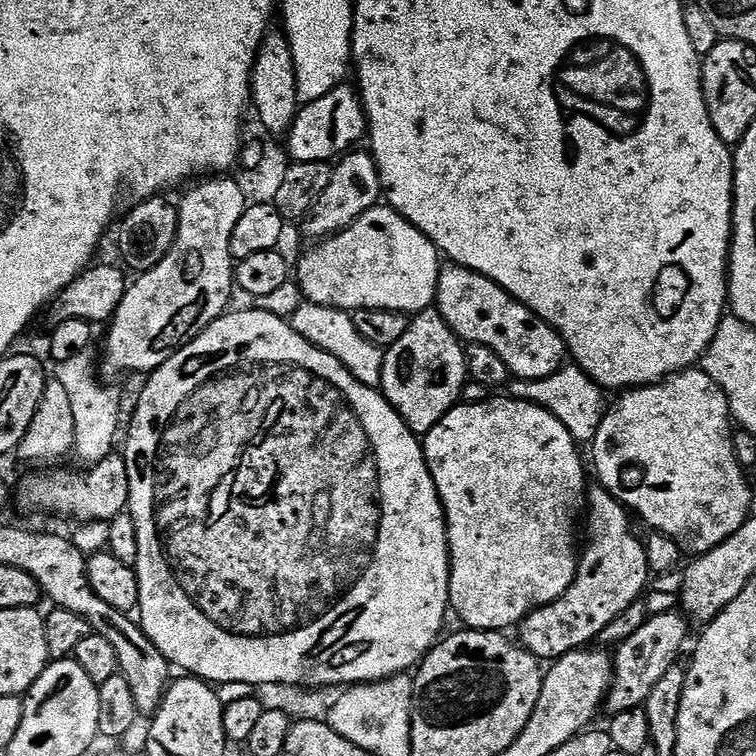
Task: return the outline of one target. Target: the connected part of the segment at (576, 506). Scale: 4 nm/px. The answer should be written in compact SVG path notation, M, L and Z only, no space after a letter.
M505 394L501 400L490 398L486 402L457 404L432 427L422 440L424 457L428 468L436 482L440 501L444 504L444 515L448 517L448 549L452 557L452 573L450 574L450 608L460 615L461 625L481 632L498 632L512 630L521 620L537 612L539 608L552 604L576 580L578 569L578 548L576 552L576 523L581 523L582 513L588 507L588 472L584 469L584 460L580 457L581 445L571 436L570 430L562 424L550 410L532 404L528 400L517 400Z

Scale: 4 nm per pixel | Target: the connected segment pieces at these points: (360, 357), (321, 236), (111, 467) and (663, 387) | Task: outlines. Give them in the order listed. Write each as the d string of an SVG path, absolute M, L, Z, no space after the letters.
M300 302L293 310L292 316L290 315L290 323L295 332L306 338L306 342L326 350L326 354L334 354L334 358L338 358L338 362L342 362L342 366L346 366L346 370L354 374L358 383L368 388L380 388L385 349L374 346L374 342L368 342L358 332L358 326L354 326L352 321L351 312L311 302Z
M353 150L347 153L333 167L330 186L326 186L326 194L318 198L316 205L304 217L302 221L304 236L312 240L311 242L323 242L328 237L335 236L344 228L349 228L359 216L366 214L366 210L375 208L381 203L380 171L376 165L376 159L372 157L371 151L360 151Z
M113 454L107 456L102 462L91 465L84 472L75 472L72 468L56 466L51 470L40 470L37 476L28 476L20 484L20 500L28 508L36 512L53 512L56 516L73 516L76 522L89 520L112 521L120 512L128 507L128 471L123 455Z
M693 366L687 372L677 372L676 375L669 376L668 379L661 380L658 384L650 384L646 388L634 388L625 391L621 396L624 397L613 408L611 405L605 411L604 420L598 427L596 439L590 444L592 456L596 459L596 472L600 475L599 483L625 508L631 510L637 517L640 515L649 524L647 526L649 529L674 538L674 542L678 542L678 546L685 553L703 554L714 550L714 546L726 542L726 538L730 538L730 534L737 532L748 521L748 517L753 511L752 488L748 485L747 478L744 477L747 476L746 469L740 465L734 454L734 442L732 441L734 421L732 411L728 408L726 394L718 386L718 382L714 382L714 378L707 376L699 367Z

